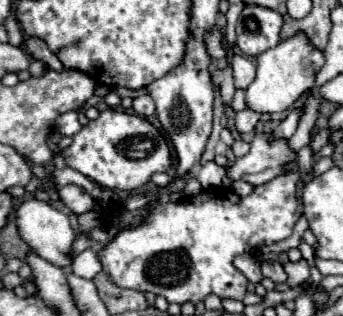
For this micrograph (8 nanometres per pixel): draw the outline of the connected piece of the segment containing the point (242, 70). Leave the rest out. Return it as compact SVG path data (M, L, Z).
M236 54L232 56L232 70L234 70L234 84L236 88L248 88L248 84L256 76L256 64L252 58Z

